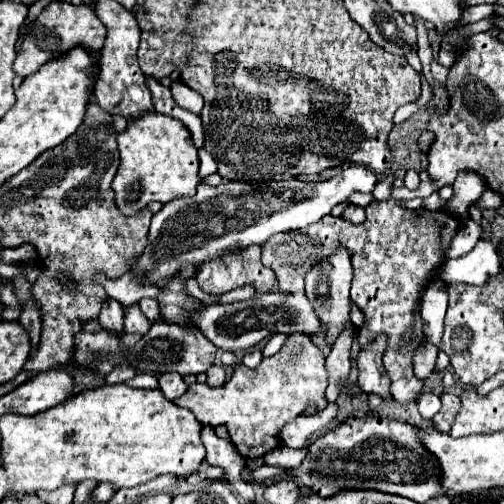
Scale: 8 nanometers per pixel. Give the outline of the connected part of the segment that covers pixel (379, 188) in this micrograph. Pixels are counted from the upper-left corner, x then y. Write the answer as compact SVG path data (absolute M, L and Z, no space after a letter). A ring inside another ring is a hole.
M390 171L386 179L382 179L382 183L376 185L374 199L392 199L392 181L394 181L394 173Z

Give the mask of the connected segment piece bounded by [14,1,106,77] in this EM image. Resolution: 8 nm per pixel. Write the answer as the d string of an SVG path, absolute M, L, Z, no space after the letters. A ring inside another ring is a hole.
M54 1L42 11L38 21L34 21L30 25L30 29L28 29L28 33L24 37L22 51L14 61L14 71L20 77L28 77L28 75L36 73L40 69L40 65L44 65L44 61L60 59L74 47L86 49L88 55L96 61L100 57L100 49L104 45L104 37L106 37L106 27L96 17L96 13L92 11L90 5L86 5L86 3L72 5L72 3Z

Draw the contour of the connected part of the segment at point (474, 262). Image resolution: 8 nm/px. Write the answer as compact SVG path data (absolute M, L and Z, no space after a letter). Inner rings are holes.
M480 239L476 247L460 259L448 259L438 271L440 279L446 283L470 285L484 285L484 281L496 273L500 273L500 259L488 239Z

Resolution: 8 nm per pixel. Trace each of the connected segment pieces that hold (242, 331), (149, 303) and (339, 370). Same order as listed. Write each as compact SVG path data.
M270 291L256 295L246 301L236 301L228 305L212 305L198 309L194 313L194 325L216 345L226 351L240 351L256 347L262 339L274 335L274 333L304 333L304 335L324 335L322 323L318 315L314 313L312 303L308 301L304 291L296 293L282 293L282 291Z
M144 297L144 299L140 299L140 301L138 301L138 305L140 305L142 313L148 317L148 321L150 321L150 323L160 321L160 317L158 317L158 305L156 305L156 299Z
M347 324L343 332L334 344L328 359L326 359L326 369L330 373L330 385L324 393L328 403L334 403L336 397L340 395L340 385L348 379L351 370L350 351L353 342L354 330L351 324Z

